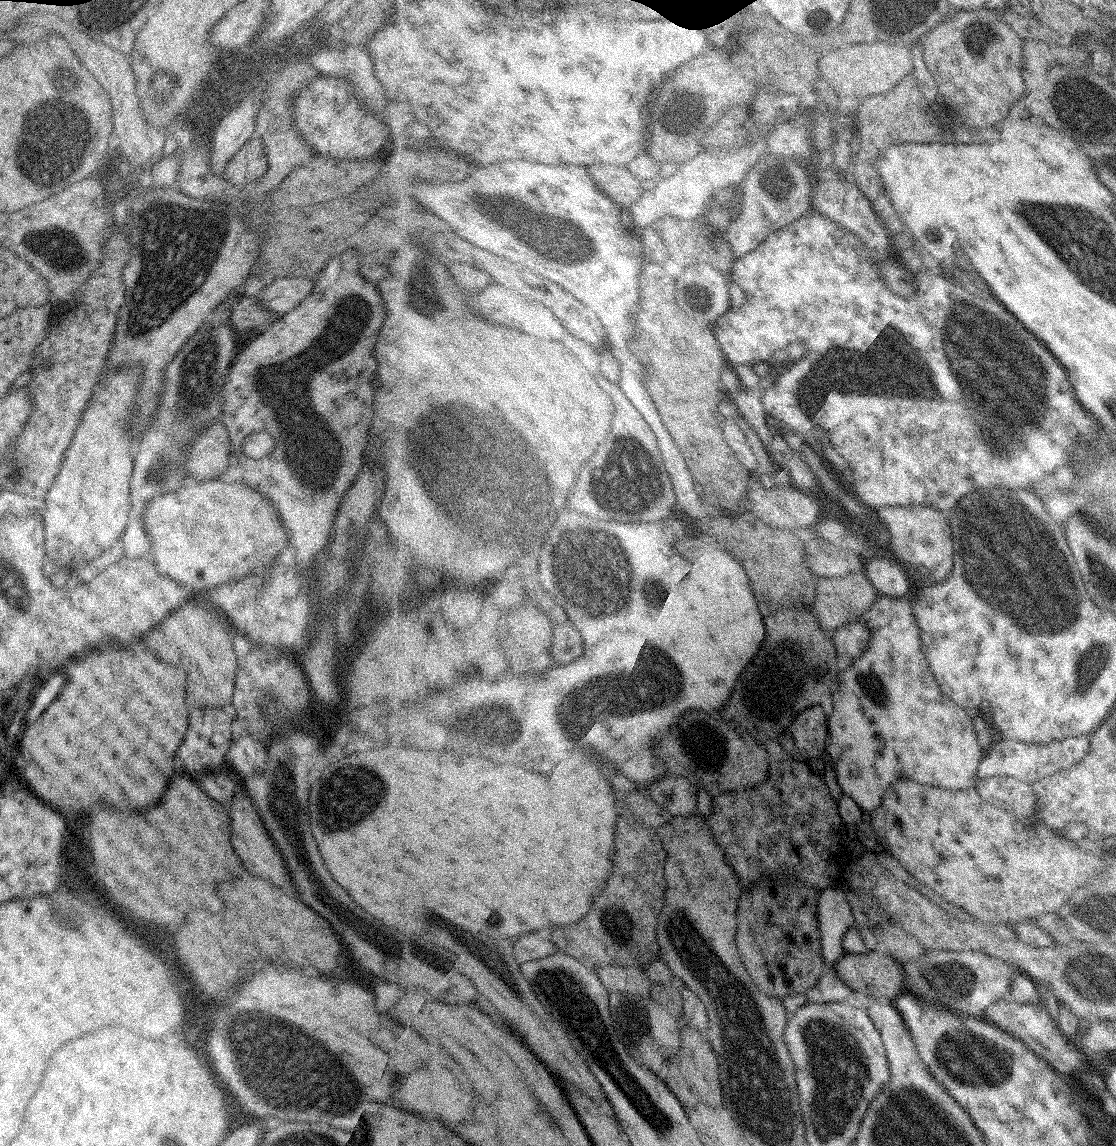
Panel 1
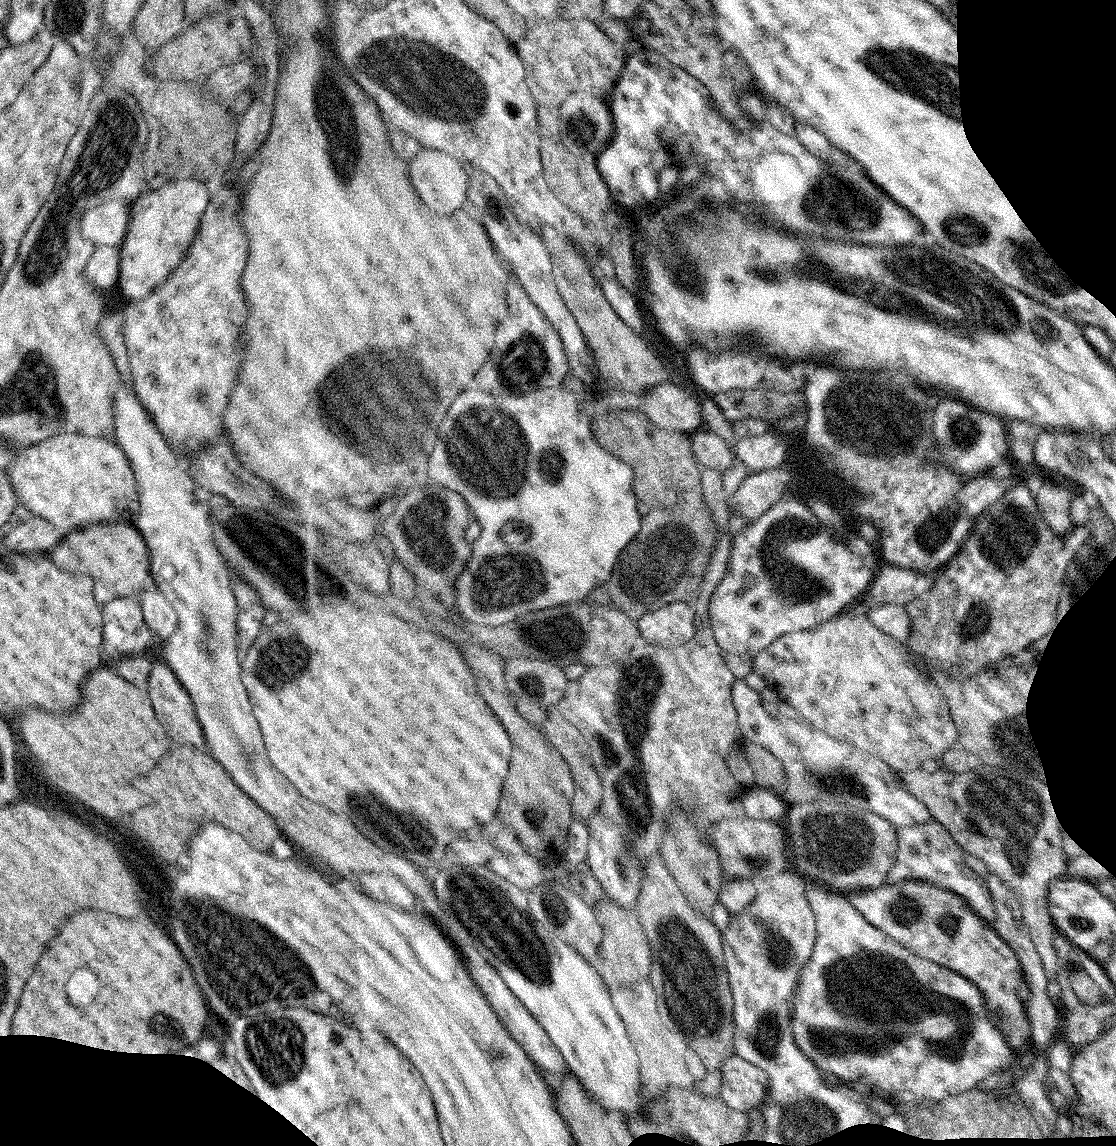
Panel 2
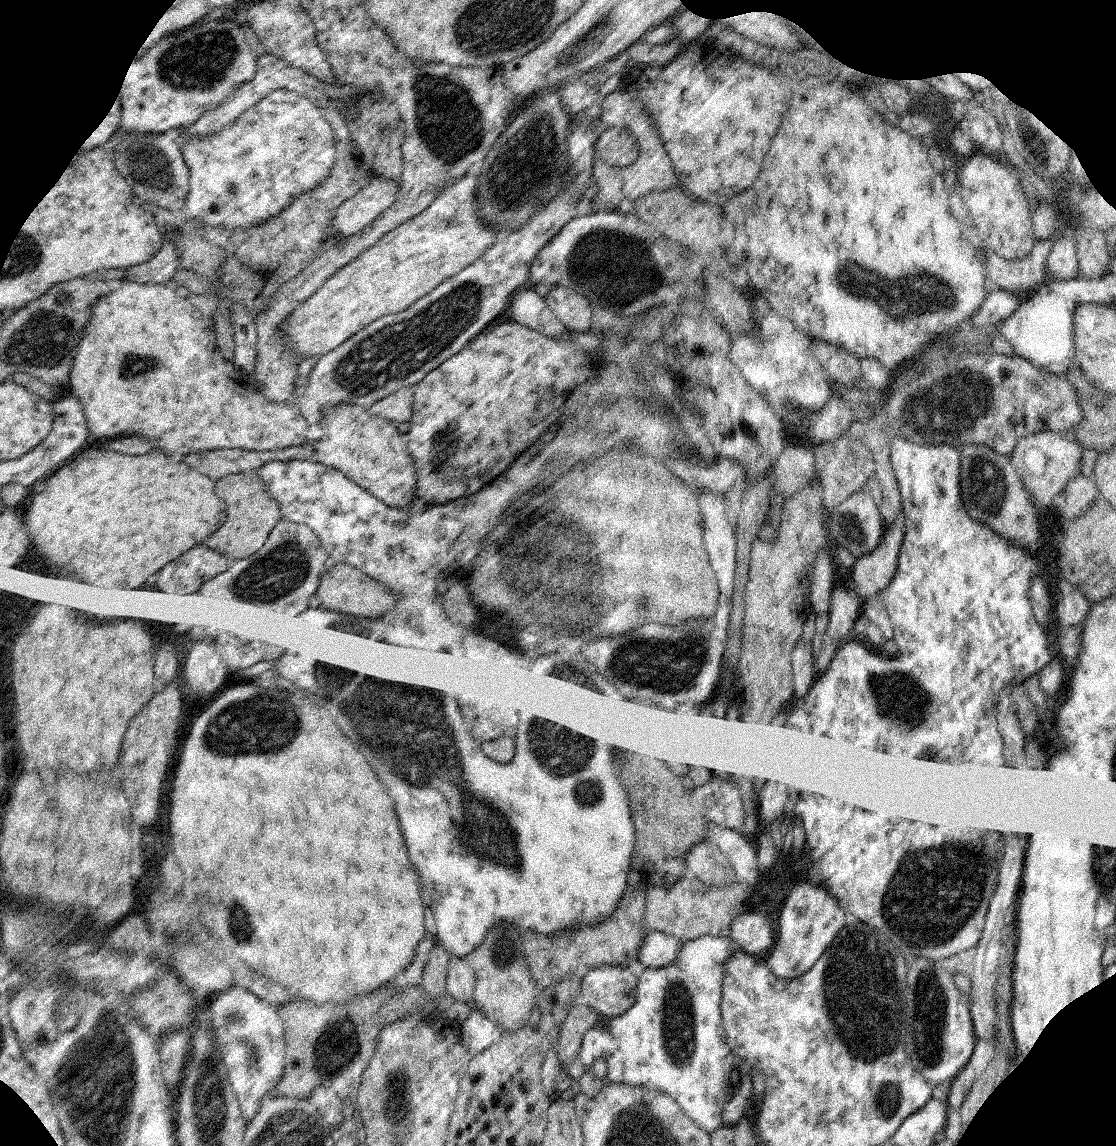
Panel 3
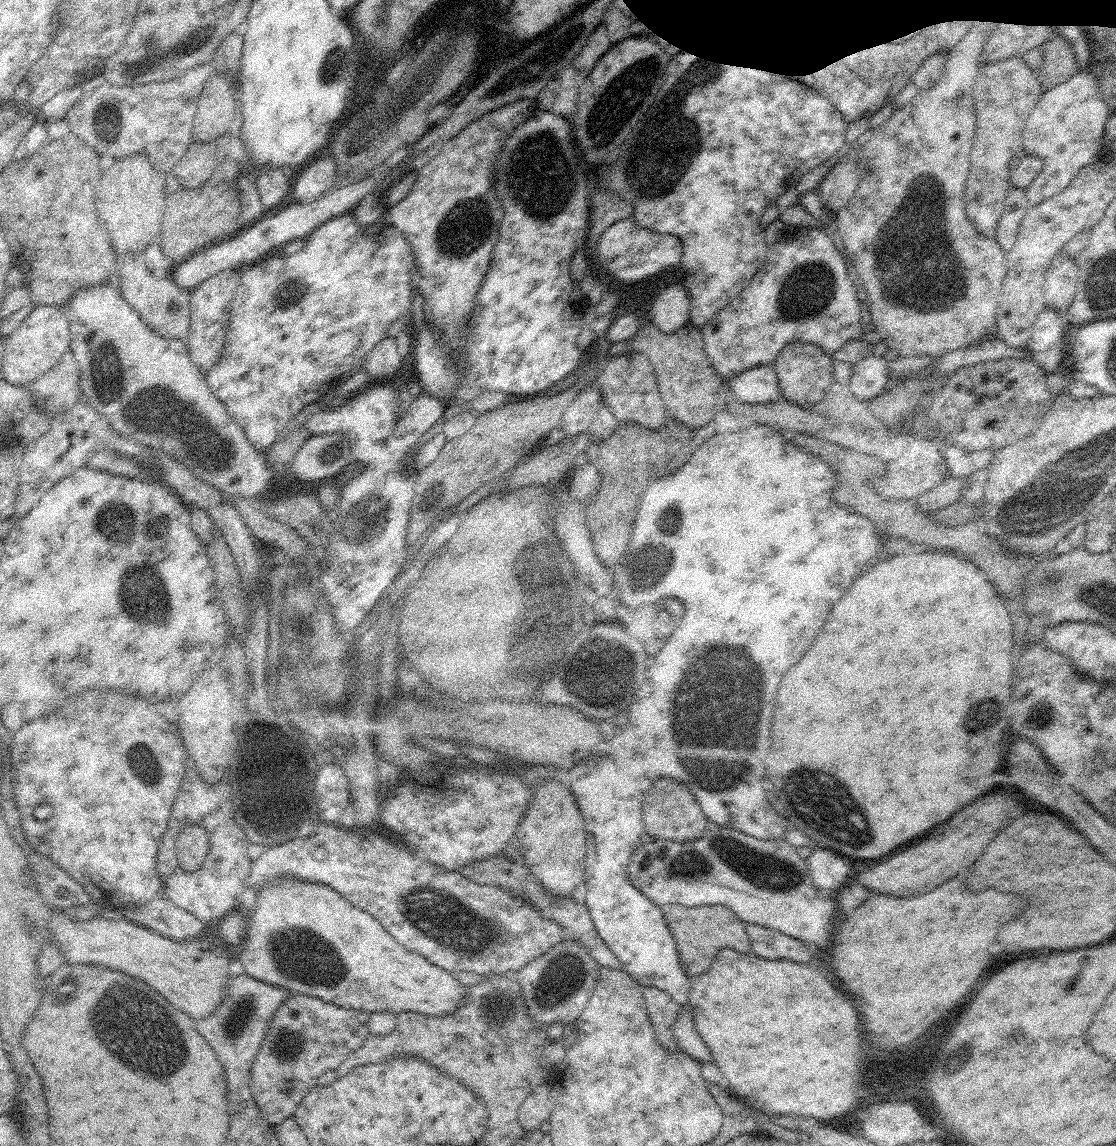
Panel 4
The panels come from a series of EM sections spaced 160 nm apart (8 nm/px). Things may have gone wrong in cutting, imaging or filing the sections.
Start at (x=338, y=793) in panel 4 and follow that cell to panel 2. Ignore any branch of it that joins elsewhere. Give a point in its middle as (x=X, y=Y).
(x=162, y=226)

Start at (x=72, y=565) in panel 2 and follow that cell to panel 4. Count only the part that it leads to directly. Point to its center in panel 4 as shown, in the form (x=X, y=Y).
(x=700, y=931)

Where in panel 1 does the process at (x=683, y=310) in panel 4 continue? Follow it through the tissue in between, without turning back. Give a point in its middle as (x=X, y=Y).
(x=889, y=578)

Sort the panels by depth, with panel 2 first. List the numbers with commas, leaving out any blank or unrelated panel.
2, 1, 3, 4

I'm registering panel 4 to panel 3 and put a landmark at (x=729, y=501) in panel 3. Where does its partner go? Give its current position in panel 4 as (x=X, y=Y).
(x=385, y=564)

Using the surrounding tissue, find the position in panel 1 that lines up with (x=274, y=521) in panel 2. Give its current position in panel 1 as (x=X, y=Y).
(x=363, y=614)

